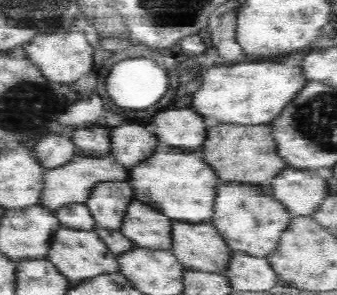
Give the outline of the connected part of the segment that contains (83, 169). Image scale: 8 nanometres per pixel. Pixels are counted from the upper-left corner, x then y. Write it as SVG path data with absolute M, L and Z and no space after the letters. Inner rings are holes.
M110 152L106 155L77 154L67 165L47 170L43 198L39 204L55 210L63 204L68 204L68 202L86 203L96 185L107 182L128 182L132 169L132 166L124 166Z

